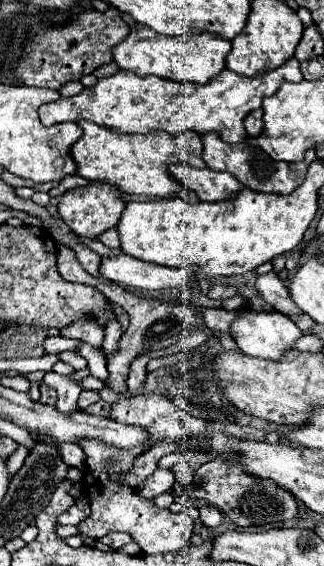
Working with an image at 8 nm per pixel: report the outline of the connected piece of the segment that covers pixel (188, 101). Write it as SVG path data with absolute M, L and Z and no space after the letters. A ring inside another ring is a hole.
M295 57L287 59L281 67L273 69L273 71L267 71L267 73L261 73L257 77L243 77L243 75L237 75L237 73L233 73L229 69L223 69L213 81L209 81L205 85L183 83L183 81L167 81L167 79L153 77L153 75L151 77L137 77L135 73L129 73L129 71L117 71L111 77L99 79L93 87L85 87L81 93L77 93L73 97L61 97L61 99L57 99L53 103L41 105L39 107L39 119L47 127L55 125L55 123L63 123L63 121L87 119L87 121L93 121L93 123L97 123L101 127L113 129L117 133L149 133L153 129L161 129L161 131L167 131L167 133L175 135L175 133L193 129L199 135L203 135L203 133L215 131L227 143L241 143L241 141L247 139L245 127L241 125L243 119L251 111L261 109L263 97L273 95L281 87L281 83L285 83L285 81L293 81L293 83L303 81L303 73L301 73L299 61Z

